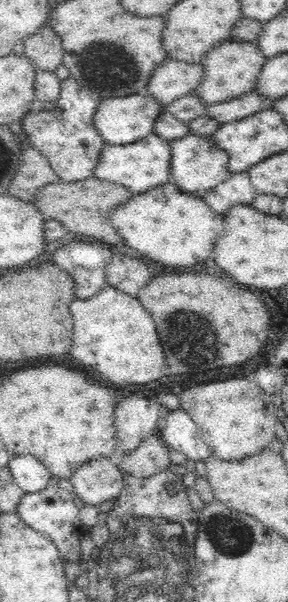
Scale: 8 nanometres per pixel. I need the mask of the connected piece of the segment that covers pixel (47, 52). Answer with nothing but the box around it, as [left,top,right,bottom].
[22,25,64,71]

